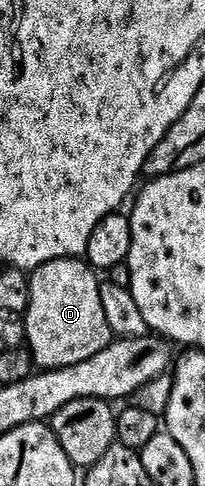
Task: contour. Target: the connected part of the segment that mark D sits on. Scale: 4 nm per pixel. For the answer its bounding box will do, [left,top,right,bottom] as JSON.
[23,258,114,371]

